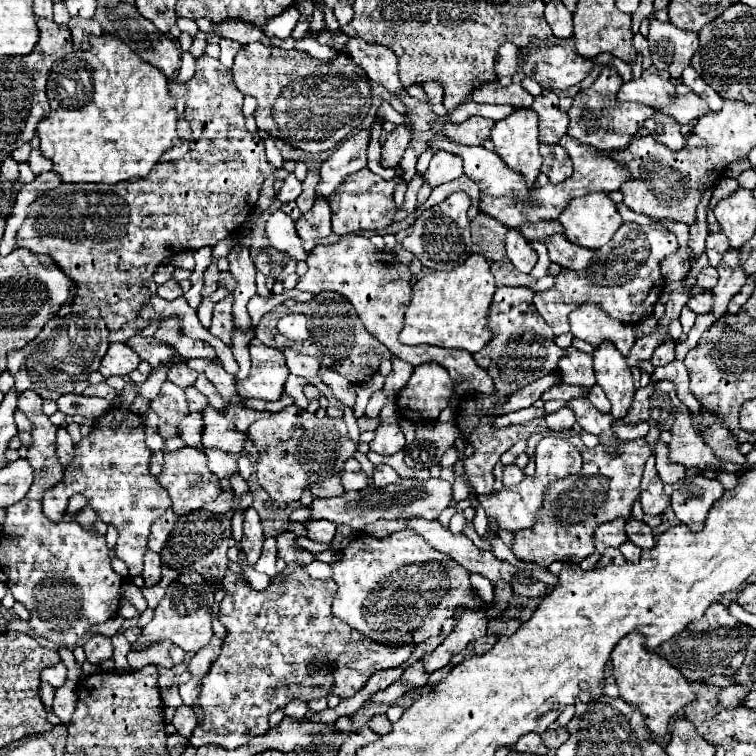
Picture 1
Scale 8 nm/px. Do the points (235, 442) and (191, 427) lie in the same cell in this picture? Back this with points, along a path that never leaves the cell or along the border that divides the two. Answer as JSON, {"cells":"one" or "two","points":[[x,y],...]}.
{"cells":"two","points":[[200,413],[200,419],[202,419],[203,421],[201,447]]}

